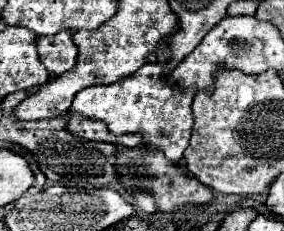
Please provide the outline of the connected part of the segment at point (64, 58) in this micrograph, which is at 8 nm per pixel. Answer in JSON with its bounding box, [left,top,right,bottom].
[37,30,77,76]

